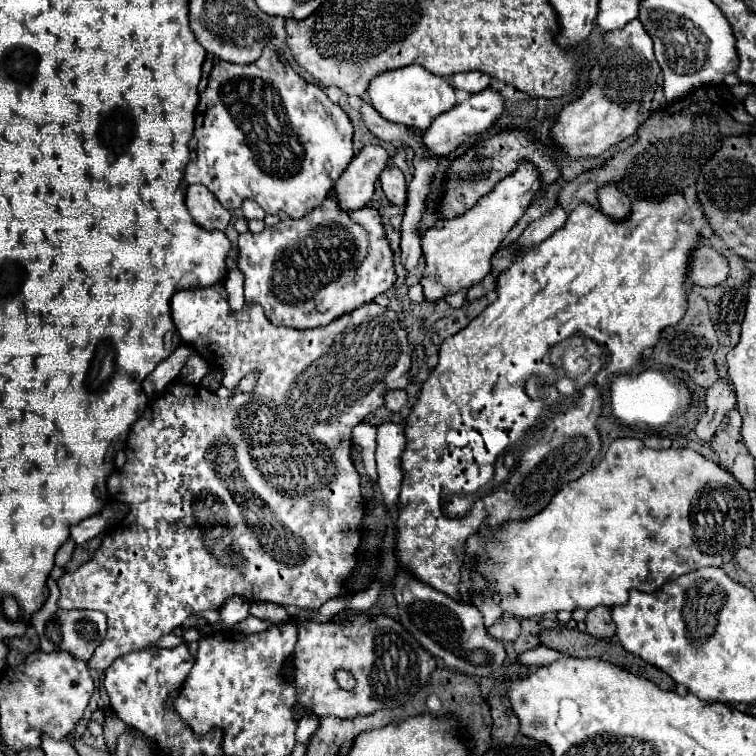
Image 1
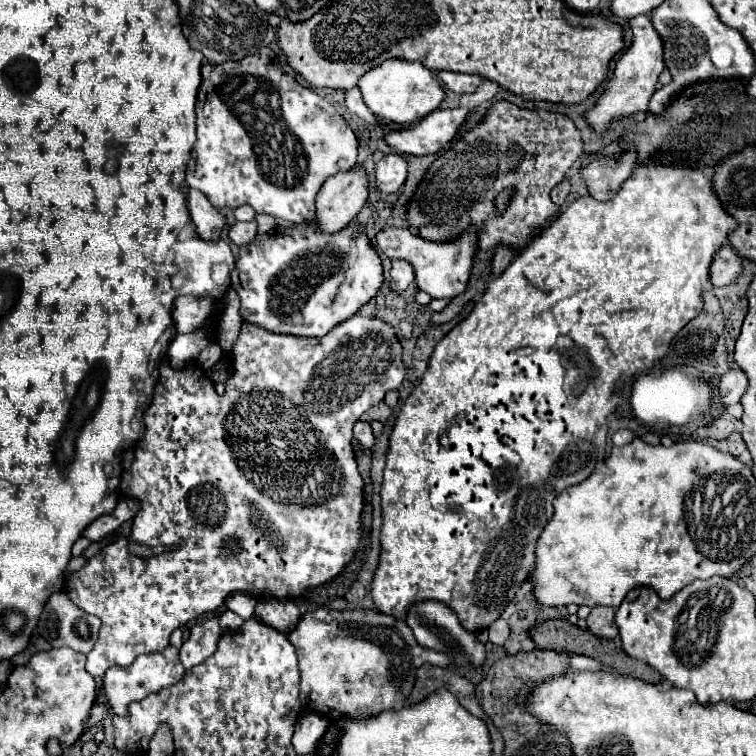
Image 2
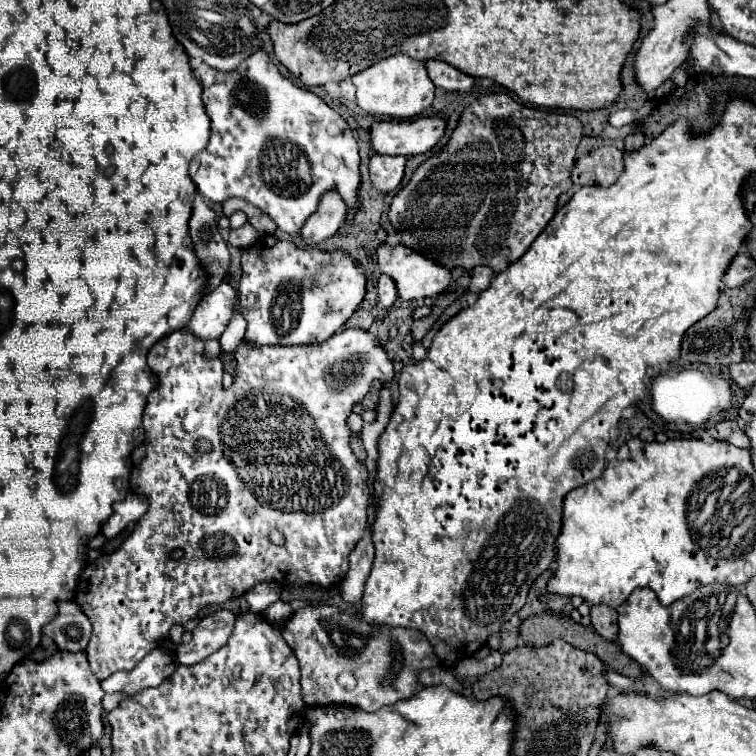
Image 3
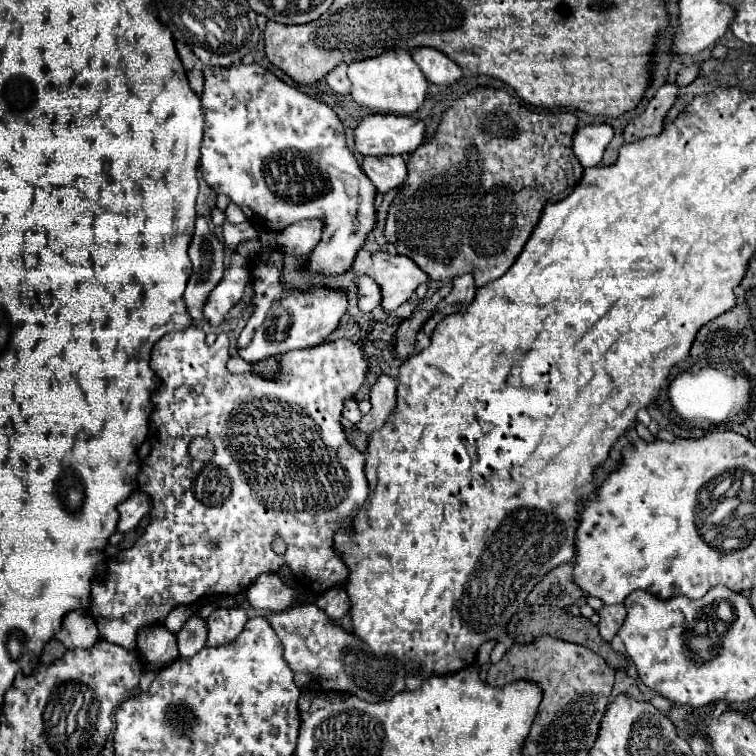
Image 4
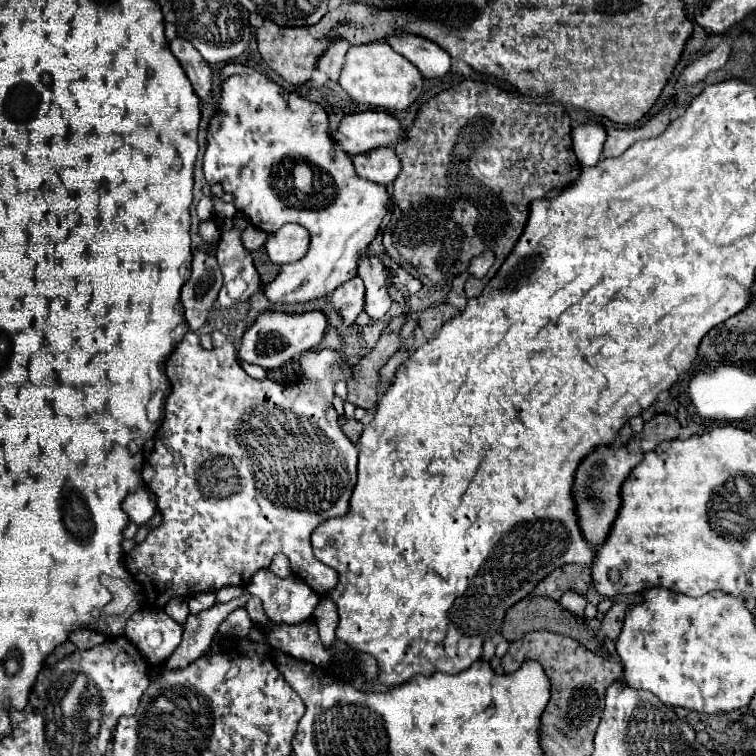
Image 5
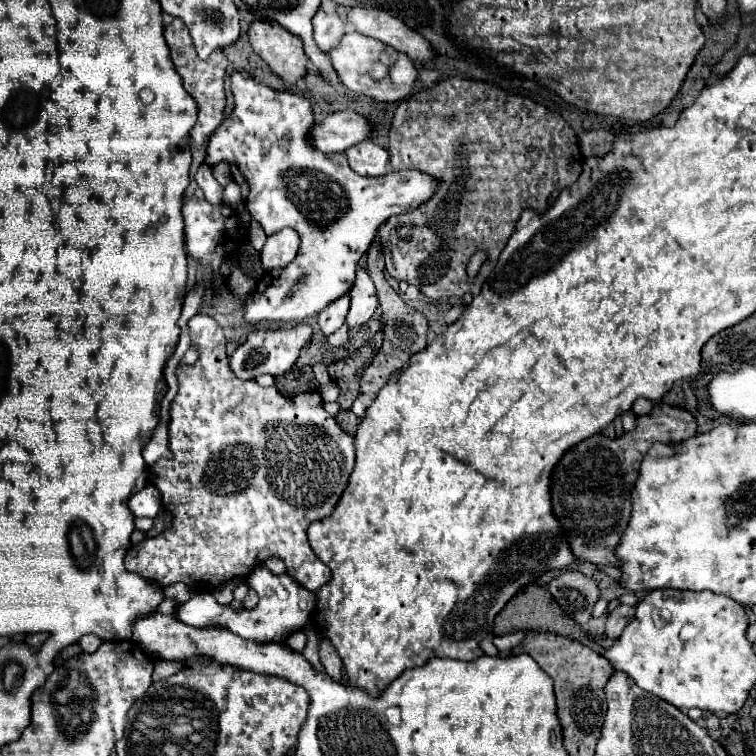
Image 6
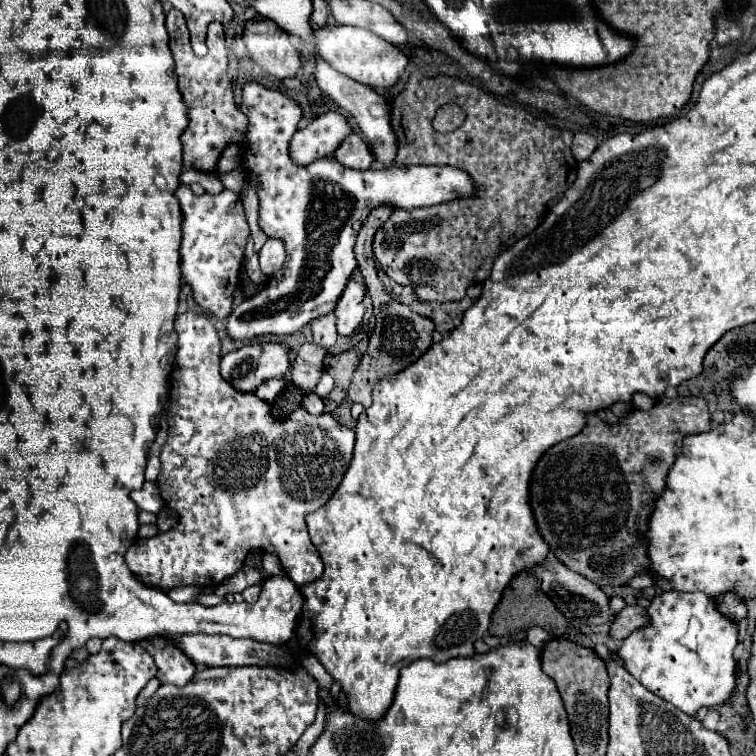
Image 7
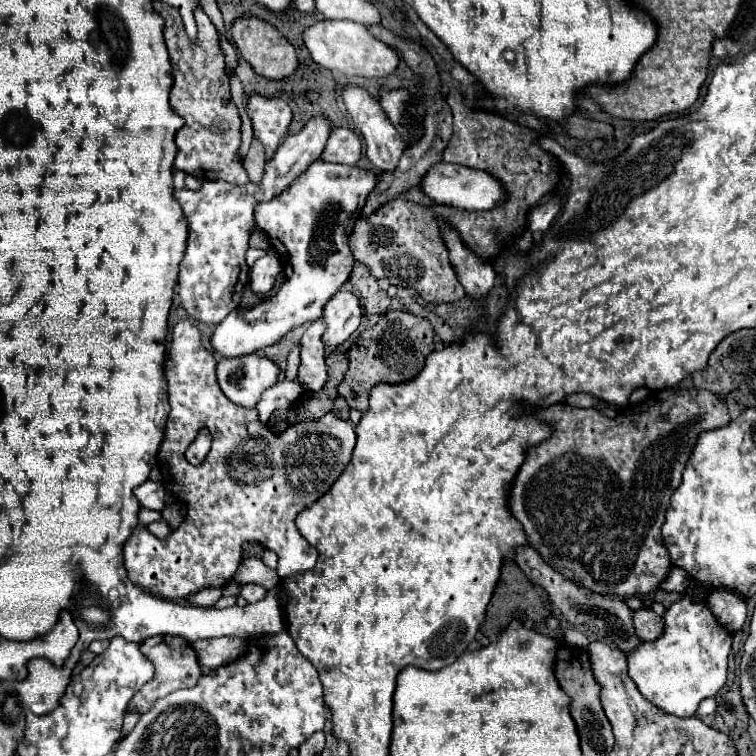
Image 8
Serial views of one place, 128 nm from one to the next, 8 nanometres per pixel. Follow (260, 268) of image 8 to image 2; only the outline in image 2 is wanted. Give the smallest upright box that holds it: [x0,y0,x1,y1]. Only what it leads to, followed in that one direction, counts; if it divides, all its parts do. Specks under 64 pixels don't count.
[316,168,368,234]

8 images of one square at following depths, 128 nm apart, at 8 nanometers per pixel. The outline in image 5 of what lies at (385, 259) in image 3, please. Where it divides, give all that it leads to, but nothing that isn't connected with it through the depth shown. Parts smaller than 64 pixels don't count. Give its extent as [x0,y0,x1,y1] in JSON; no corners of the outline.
[358,258,392,320]

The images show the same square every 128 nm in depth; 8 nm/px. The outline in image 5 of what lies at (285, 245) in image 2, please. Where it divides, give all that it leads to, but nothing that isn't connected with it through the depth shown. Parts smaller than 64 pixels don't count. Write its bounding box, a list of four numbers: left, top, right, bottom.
[240,312,326,370]

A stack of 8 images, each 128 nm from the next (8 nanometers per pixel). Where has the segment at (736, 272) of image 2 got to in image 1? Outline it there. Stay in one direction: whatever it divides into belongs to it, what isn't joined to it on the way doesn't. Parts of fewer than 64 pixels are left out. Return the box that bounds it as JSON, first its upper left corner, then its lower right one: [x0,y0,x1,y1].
[690,244,730,286]

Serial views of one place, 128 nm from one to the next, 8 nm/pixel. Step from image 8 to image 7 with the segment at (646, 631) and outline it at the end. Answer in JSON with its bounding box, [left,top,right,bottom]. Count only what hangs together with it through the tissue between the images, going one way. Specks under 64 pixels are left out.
[610,604,650,640]

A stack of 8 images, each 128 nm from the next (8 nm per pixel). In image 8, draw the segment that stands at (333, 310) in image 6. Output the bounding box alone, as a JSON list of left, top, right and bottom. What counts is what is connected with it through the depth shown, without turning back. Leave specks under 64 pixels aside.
[294,322,326,392]

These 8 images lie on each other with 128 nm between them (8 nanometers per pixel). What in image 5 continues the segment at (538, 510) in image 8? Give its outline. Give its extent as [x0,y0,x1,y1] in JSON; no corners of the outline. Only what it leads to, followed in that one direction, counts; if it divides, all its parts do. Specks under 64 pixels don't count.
[572,414,680,550]

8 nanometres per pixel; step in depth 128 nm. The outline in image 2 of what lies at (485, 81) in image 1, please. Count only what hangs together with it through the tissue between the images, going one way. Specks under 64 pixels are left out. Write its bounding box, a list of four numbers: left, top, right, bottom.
[436,70,482,94]

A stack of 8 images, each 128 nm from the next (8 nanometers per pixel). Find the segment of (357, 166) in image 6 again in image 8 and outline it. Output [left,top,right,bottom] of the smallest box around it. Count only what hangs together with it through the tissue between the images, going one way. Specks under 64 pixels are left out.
[320,126,362,166]

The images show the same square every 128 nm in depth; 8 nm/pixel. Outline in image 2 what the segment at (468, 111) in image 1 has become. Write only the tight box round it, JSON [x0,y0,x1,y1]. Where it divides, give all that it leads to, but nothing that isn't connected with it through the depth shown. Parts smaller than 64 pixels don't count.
[384,106,468,156]

